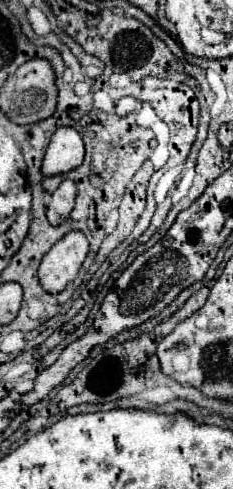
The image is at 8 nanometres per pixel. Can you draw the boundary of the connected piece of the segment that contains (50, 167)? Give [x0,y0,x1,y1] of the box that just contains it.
[41,128,85,176]

